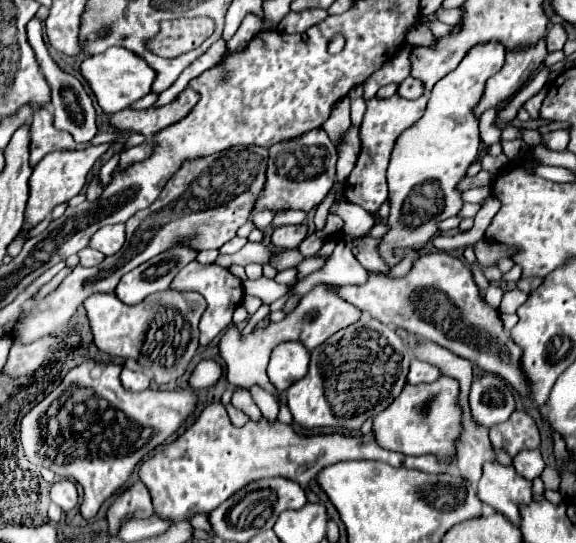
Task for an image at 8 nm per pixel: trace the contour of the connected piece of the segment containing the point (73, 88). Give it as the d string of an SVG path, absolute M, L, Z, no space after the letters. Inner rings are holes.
M31 18L29 20L29 24L27 24L27 38L29 38L29 44L31 44L35 56L37 56L39 68L41 68L47 84L51 86L51 106L53 106L51 110L53 110L53 122L55 122L55 126L59 130L67 130L77 144L85 144L85 142L93 140L93 136L97 134L93 102L91 102L89 94L85 92L83 84L75 76L63 72L57 66L57 62L51 58L51 54L47 50L47 44L43 40L43 20L39 20L39 18Z

